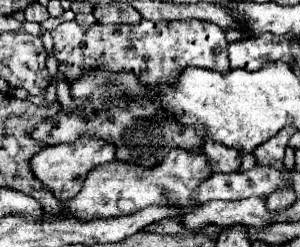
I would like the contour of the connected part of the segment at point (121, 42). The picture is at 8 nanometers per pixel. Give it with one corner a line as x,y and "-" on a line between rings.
74,20
60,24
52,30
54,54
58,58
58,70
68,78
78,78
84,70
102,68
102,70
128,70
136,72
140,80
148,86
170,84
184,66
216,68
218,72
228,72
228,42
224,30
206,20
176,20
176,22
148,22
142,20
136,26
124,24
92,24
88,28
78,26

